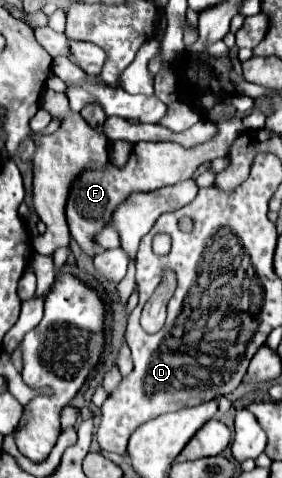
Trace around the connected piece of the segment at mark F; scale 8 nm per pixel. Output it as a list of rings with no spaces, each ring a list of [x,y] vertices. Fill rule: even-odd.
[[[240,119],[222,121],[218,123],[220,135],[194,149],[184,149],[176,143],[136,143],[124,167],[106,163],[104,169],[96,169],[96,171],[86,169],[82,175],[78,175],[72,181],[72,189],[68,193],[68,203],[66,203],[66,223],[70,227],[72,239],[82,247],[82,251],[94,257],[98,253],[94,245],[94,235],[108,225],[110,215],[118,203],[122,203],[134,191],[148,193],[190,179],[192,173],[198,169],[198,165],[202,165],[204,161],[226,157],[226,149],[230,147],[232,139],[236,139],[242,131],[244,127]]]

